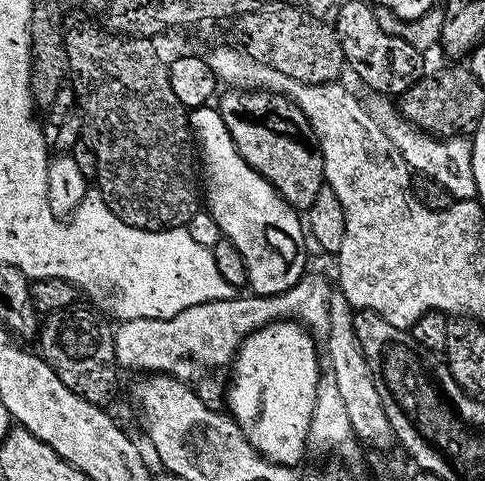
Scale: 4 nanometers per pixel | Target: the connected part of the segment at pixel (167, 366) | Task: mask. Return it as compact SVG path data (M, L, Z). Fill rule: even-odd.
M307 273L296 286L279 295L245 294L235 294L233 299L204 301L170 319L140 317L121 320L114 327L115 363L122 369L131 367L137 373L161 373L173 375L181 381L194 381L200 375L198 367L218 369L214 367L222 367L225 363L227 366L243 339L271 321L297 321L314 333L324 333L328 329L332 283L322 275Z

